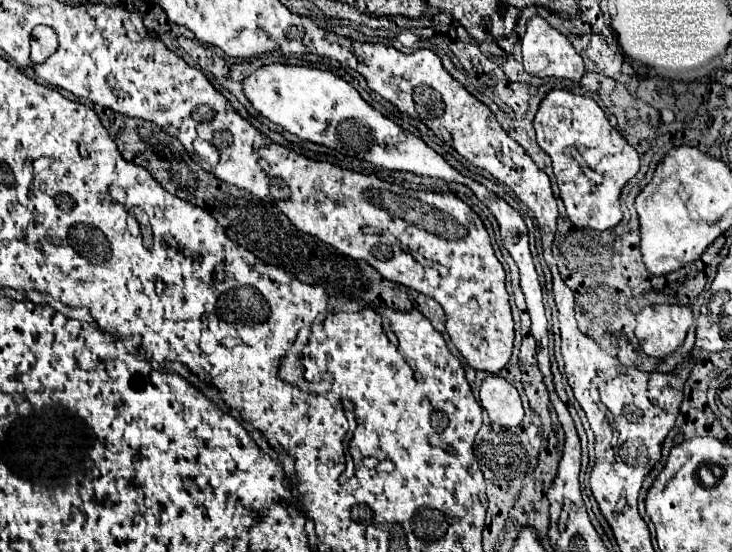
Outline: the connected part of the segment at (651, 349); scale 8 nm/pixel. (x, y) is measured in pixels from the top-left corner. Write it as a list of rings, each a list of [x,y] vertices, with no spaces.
[[[645,306],[637,314],[635,336],[647,356],[665,358],[683,344],[691,322],[693,314],[687,306]]]

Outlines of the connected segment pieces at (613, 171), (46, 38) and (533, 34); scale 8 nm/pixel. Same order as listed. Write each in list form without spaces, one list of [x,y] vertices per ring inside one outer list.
[[[551,90],[537,110],[535,132],[539,146],[553,160],[553,174],[569,220],[577,228],[599,232],[617,226],[623,218],[619,192],[637,174],[639,156],[609,124],[597,102],[565,90]]]
[[[37,26],[31,32],[31,62],[45,62],[57,50],[57,34],[49,26]]]
[[[535,16],[527,22],[527,32],[523,36],[523,66],[529,74],[539,78],[567,78],[567,80],[581,80],[585,74],[583,58],[575,52],[571,42],[549,26],[547,20]]]

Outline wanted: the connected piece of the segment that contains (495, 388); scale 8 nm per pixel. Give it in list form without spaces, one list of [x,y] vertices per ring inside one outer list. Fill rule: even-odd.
[[[487,376],[483,380],[481,404],[487,410],[489,418],[503,428],[519,426],[525,416],[517,388],[501,376]]]

